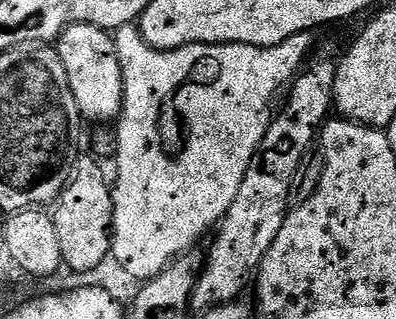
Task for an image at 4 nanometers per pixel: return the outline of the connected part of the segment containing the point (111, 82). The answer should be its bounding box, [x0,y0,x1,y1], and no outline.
[57,25,123,122]

